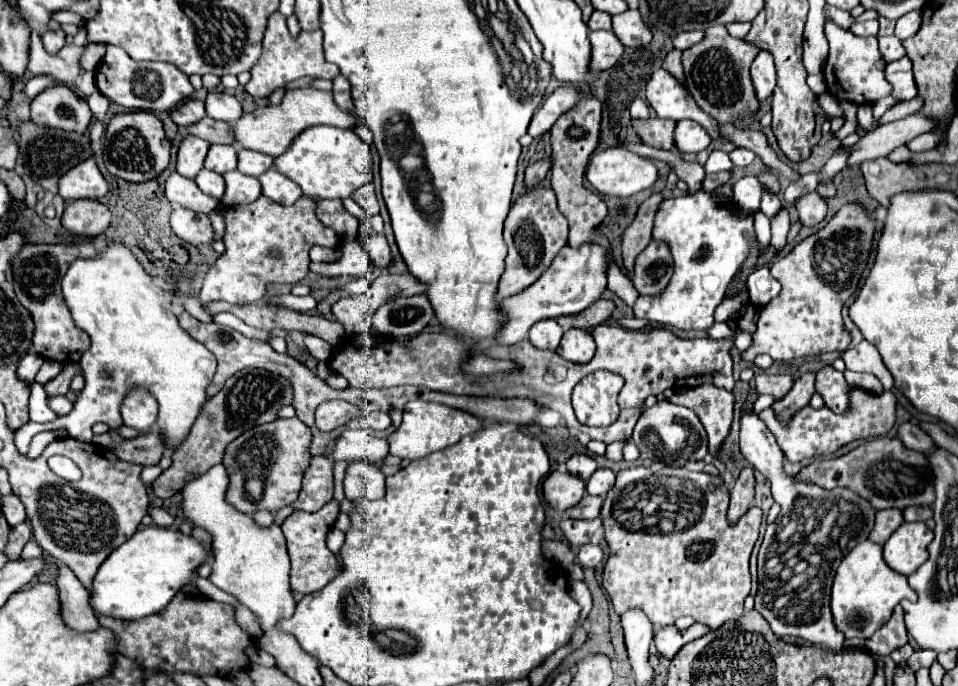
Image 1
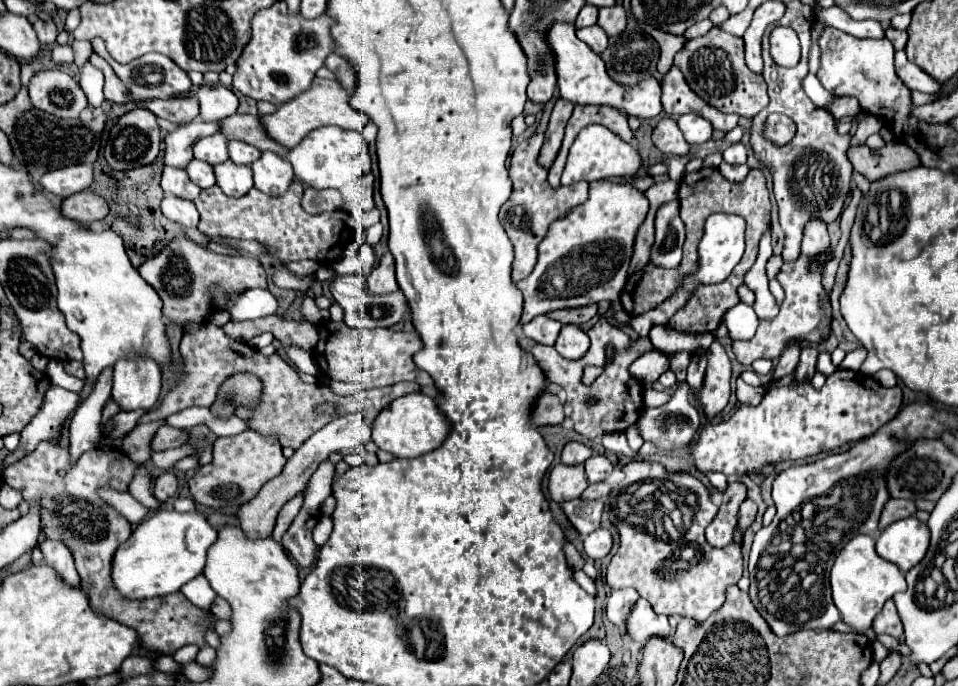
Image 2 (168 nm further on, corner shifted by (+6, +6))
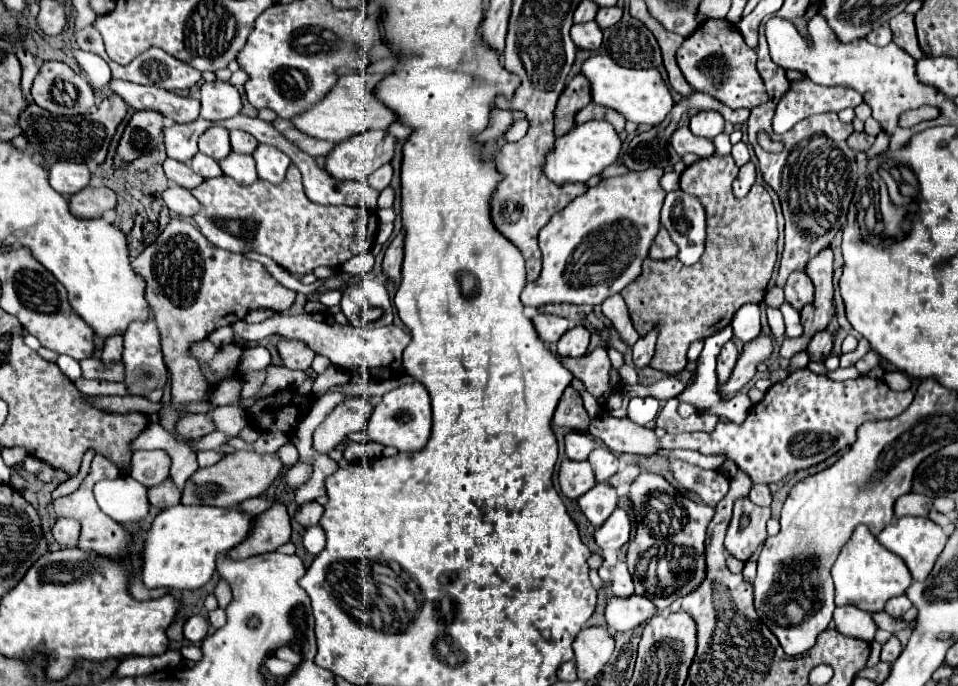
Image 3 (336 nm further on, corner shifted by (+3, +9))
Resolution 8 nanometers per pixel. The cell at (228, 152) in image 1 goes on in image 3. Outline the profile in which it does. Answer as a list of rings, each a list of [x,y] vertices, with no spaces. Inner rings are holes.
[[[214,125],[214,127],[206,129],[206,131],[200,135],[198,145],[200,145],[200,151],[202,151],[204,155],[208,155],[208,157],[212,157],[212,159],[216,159],[216,161],[224,159],[224,157],[232,151],[230,139],[228,139],[228,131],[226,131],[224,127],[220,127],[220,125]]]

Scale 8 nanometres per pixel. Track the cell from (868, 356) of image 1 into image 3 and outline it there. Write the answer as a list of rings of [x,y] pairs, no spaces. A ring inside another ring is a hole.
[[[892,371],[892,375],[888,375],[888,383],[886,383],[890,389],[894,389],[894,391],[906,391],[906,389],[910,389],[910,379],[908,379],[908,375],[906,373],[902,373],[902,371]]]

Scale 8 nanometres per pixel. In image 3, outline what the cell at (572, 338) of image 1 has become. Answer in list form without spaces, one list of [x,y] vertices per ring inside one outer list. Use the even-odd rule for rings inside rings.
[[[582,325],[572,327],[568,333],[564,333],[564,337],[556,343],[556,353],[560,357],[584,357],[588,351],[588,343],[590,343],[590,331]]]

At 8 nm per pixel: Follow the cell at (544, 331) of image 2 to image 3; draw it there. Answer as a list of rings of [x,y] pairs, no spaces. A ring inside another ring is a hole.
[[[538,313],[532,321],[534,321],[534,327],[536,327],[540,339],[548,345],[556,343],[570,329],[570,321],[564,317],[558,317],[558,315]]]

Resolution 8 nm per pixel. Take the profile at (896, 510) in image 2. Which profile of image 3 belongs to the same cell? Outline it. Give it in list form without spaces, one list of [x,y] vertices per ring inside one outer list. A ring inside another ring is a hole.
[[[920,493],[902,495],[896,501],[896,505],[894,505],[896,517],[904,517],[904,515],[922,515],[922,517],[928,517],[930,509],[932,509],[932,499],[920,495]]]

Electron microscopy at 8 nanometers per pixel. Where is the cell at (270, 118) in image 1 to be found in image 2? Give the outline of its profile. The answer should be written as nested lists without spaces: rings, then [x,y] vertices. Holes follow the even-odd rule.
[[[315,78],[313,84],[305,92],[301,92],[299,96],[291,98],[285,104],[277,106],[277,110],[273,114],[259,116],[259,120],[261,120],[261,126],[263,126],[265,134],[285,148],[297,146],[301,142],[301,138],[317,126],[333,124],[333,126],[339,126],[339,128],[351,128],[351,130],[363,132],[363,128],[369,122],[369,118],[363,112],[357,112],[349,104],[349,94],[337,84],[337,80],[321,80],[321,78]]]

